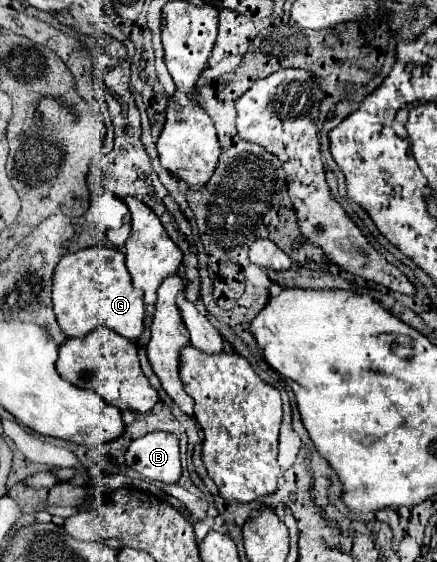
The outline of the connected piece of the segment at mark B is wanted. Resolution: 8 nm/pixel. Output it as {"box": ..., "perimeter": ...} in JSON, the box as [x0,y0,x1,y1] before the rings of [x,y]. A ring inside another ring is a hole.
{"box":[126,432,182,484],"perimeter":[[[150,432],[130,444],[126,464],[146,478],[164,484],[178,482],[182,476],[180,442],[170,432]]]}

